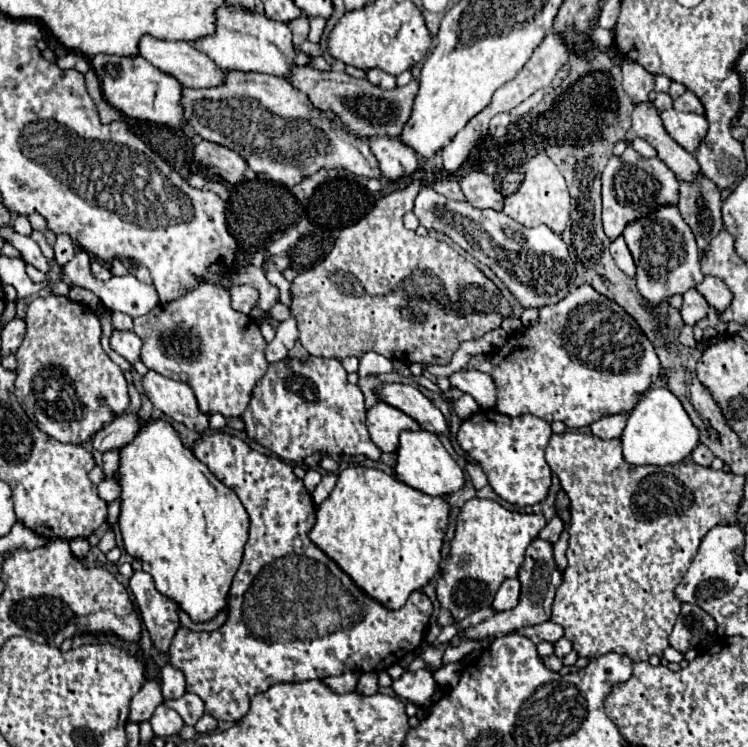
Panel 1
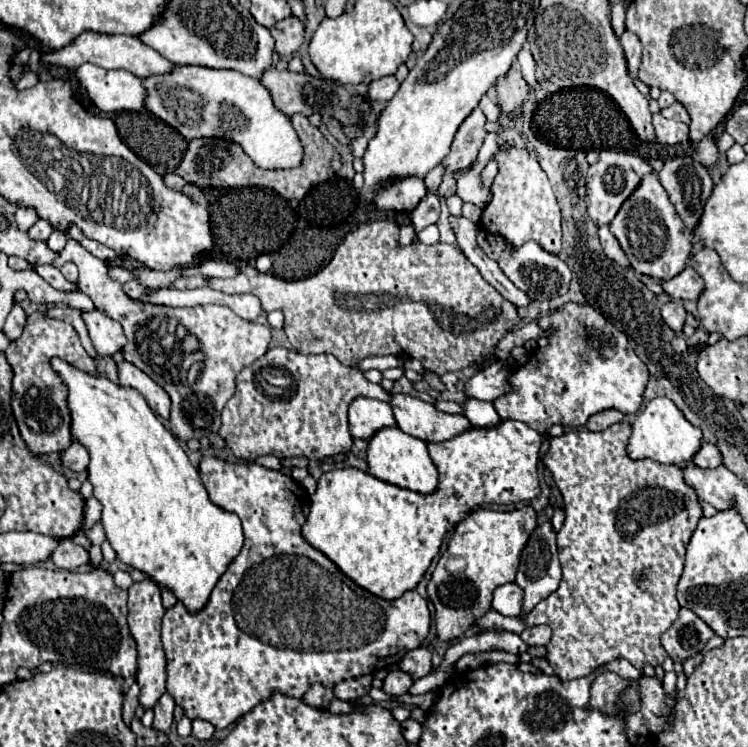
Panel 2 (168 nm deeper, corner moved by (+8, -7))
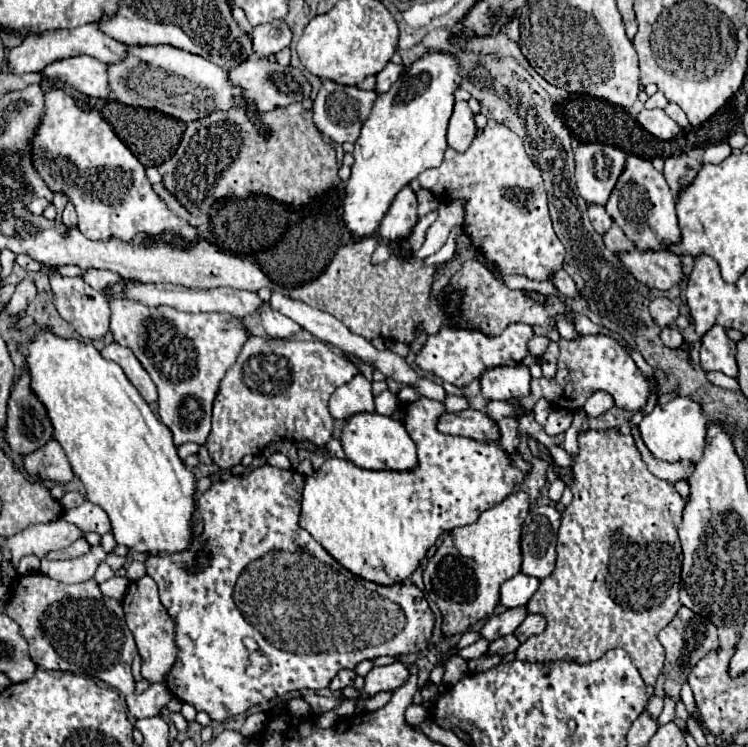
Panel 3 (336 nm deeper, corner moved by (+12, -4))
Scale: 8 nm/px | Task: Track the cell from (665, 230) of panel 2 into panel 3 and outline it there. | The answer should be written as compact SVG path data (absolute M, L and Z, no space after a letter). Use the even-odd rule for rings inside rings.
M626 156L626 166L618 176L618 182L606 202L606 212L624 230L624 234L636 244L636 248L664 250L668 244L680 240L680 228L676 218L676 196L666 184L662 172L654 170L652 162L640 156Z

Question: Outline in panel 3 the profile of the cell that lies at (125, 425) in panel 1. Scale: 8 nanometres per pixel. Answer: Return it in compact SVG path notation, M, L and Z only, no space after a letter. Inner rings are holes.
M48 440L48 444L38 448L36 452L26 454L24 472L38 480L52 480L58 484L66 484L74 478L68 458L56 440Z

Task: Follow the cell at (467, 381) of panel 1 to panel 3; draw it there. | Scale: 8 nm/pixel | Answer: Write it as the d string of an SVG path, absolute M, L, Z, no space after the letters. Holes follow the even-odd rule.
M520 364L516 368L492 368L482 378L482 394L488 400L510 400L524 398L530 394L530 370Z

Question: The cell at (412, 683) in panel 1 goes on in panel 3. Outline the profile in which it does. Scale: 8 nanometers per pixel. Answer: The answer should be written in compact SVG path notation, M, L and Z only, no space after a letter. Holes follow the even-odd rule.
M396 660L390 666L374 666L366 676L364 676L364 692L368 696L374 696L382 690L394 692L400 688L410 676L408 664L402 660Z

